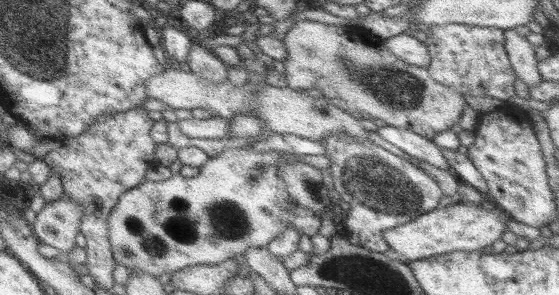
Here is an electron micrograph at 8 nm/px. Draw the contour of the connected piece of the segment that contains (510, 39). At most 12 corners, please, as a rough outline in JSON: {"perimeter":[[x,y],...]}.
{"perimeter":[[515,30],[503,31],[503,50],[517,80],[533,87],[533,47]]}

